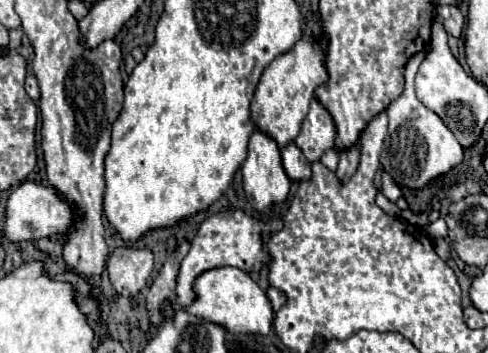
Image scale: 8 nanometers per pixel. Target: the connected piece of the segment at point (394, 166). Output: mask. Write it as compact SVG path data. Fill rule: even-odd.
M419 63L407 65L403 95L387 107L389 135L381 153L381 169L389 173L399 187L407 189L423 189L431 179L449 173L455 165L463 161L463 147L457 143L453 133L445 127L441 117L429 111L415 95L417 67Z

